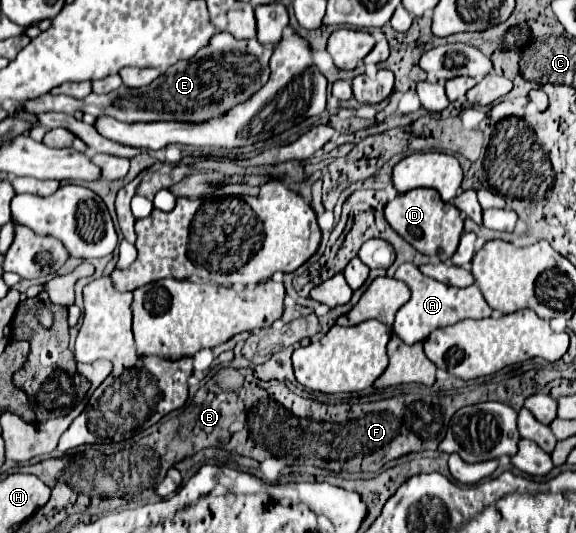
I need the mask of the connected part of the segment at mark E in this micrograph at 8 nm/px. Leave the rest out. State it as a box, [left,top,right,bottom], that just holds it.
[24,32,272,122]

